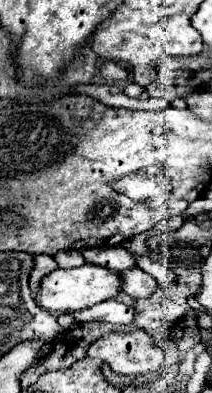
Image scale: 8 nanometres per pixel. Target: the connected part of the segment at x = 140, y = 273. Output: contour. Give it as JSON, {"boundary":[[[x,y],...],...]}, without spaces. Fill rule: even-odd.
{"boundary":[[[138,266],[122,270],[120,278],[122,278],[122,290],[132,298],[146,298],[156,290],[154,276],[150,276]]]}

